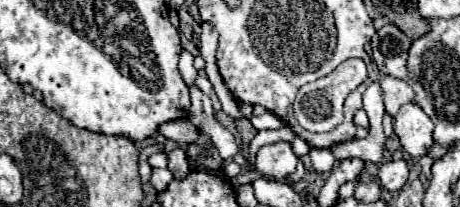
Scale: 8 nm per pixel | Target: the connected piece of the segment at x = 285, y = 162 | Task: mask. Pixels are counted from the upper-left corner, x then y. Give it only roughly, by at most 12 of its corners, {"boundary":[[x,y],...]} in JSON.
{"boundary":[[291,143],[257,151],[255,169],[269,181],[291,185],[297,167]]}

